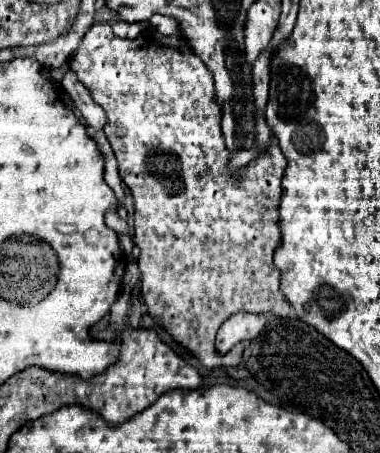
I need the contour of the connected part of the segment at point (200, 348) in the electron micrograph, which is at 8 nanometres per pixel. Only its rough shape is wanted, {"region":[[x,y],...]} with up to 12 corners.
{"region":[[93,23],[71,69],[135,201],[141,295],[209,369],[287,317],[285,157],[229,151],[181,37]]}

